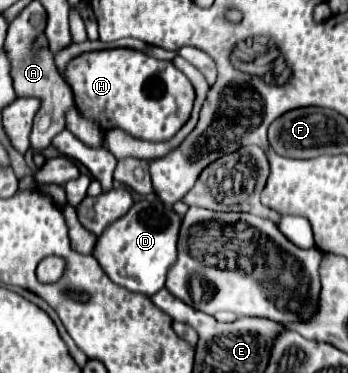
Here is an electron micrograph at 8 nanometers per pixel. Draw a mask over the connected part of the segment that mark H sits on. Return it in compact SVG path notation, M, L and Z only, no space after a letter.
M131 48L95 50L73 58L63 74L75 94L79 112L99 124L103 132L121 128L127 134L151 142L171 140L189 120L195 90L189 78L179 72L173 62L151 58Z

